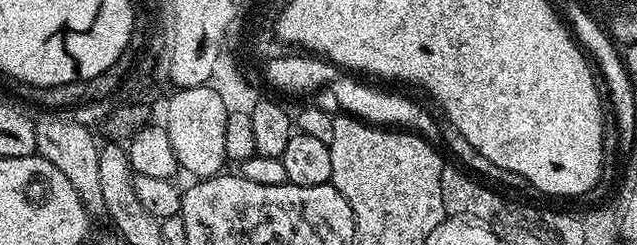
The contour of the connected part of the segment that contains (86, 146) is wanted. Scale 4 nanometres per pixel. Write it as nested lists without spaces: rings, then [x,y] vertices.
[[[43,116],[47,118],[38,119],[35,122],[35,153],[39,155],[40,158],[44,158],[45,160],[49,160],[49,164],[53,164],[53,168],[57,168],[60,170],[62,174],[65,176],[65,180],[69,180],[69,184],[73,184],[73,188],[77,188],[77,196],[81,196],[81,200],[83,201],[83,206],[86,208],[88,214],[92,216],[100,216],[106,215],[107,209],[105,208],[105,200],[101,200],[101,174],[100,174],[100,164],[99,164],[99,151],[101,149],[100,143],[95,143],[96,135],[93,133],[91,135],[91,130],[87,126],[82,126],[79,122],[74,122],[73,119],[67,118],[71,116]]]

